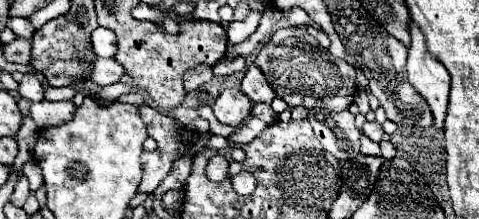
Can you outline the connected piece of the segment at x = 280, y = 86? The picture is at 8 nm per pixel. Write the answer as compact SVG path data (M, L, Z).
M307 26L275 30L271 40L261 48L255 58L255 66L263 72L269 86L275 90L277 98L285 100L291 108L323 108L331 112L347 110L357 92L355 68L341 58L331 56L329 50L307 32Z

